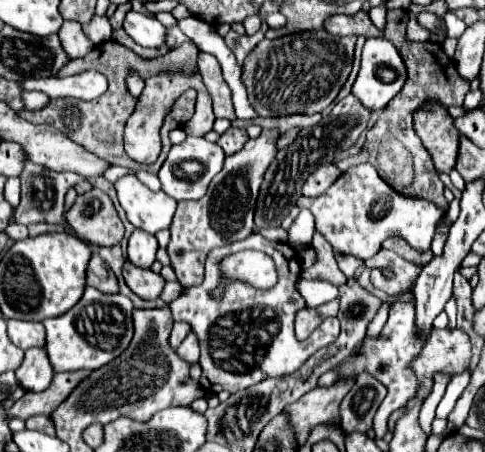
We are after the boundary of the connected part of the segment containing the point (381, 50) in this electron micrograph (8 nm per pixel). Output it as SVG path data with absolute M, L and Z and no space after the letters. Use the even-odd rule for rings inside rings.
M369 38L363 46L363 58L361 58L361 70L359 76L353 84L351 94L369 110L369 112L379 112L387 106L387 102L403 88L407 78L405 72L405 64L403 58L399 56L399 52L395 50L395 46L391 42L387 42L385 38Z

